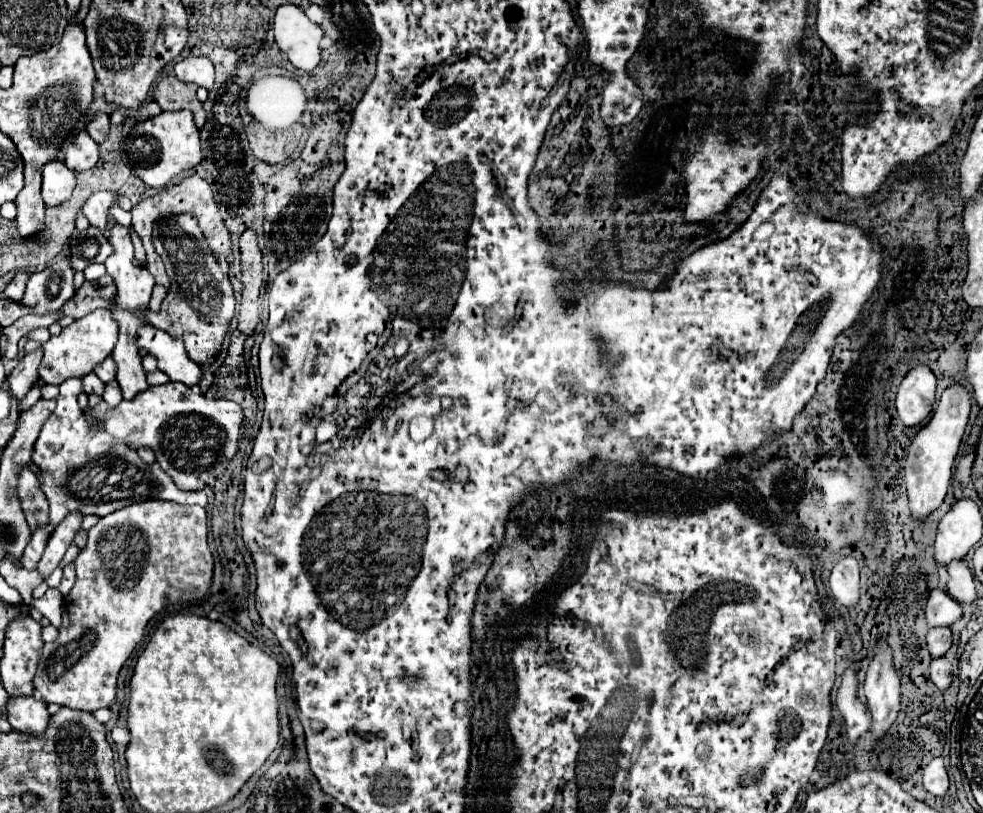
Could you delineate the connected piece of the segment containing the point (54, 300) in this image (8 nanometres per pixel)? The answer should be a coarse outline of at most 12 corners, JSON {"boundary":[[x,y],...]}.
{"boundary":[[69,259],[27,281],[21,303],[35,315],[59,311],[73,297]]}

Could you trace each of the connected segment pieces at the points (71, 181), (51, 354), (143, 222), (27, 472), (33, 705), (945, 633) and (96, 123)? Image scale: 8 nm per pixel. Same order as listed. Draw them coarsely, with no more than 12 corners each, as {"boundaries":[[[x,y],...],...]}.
{"boundaries":[[[59,159],[45,163],[43,201],[53,207],[71,197],[75,173]],[[97,309],[41,343],[39,377],[85,377],[117,343],[117,321]],[[197,175],[169,185],[133,211],[147,269],[169,287],[151,243],[161,215],[191,213],[221,263],[231,259],[229,231],[209,183]],[[29,467],[19,473],[17,497],[31,531],[47,523],[49,503]],[[9,697],[7,721],[15,731],[41,735],[47,703]],[[929,629],[927,647],[943,657],[951,647],[951,629]],[[89,113],[87,133],[103,143],[109,133],[109,115]]]}

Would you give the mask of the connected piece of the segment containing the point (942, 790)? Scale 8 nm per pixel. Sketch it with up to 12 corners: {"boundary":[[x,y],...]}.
{"boundary":[[935,757],[923,771],[923,787],[935,797],[949,789],[943,757]]}

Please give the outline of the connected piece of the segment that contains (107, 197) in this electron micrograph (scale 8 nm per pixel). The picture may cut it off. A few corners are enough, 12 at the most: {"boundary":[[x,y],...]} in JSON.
{"boundary":[[93,193],[83,205],[89,223],[105,229],[107,209],[117,197]]}

